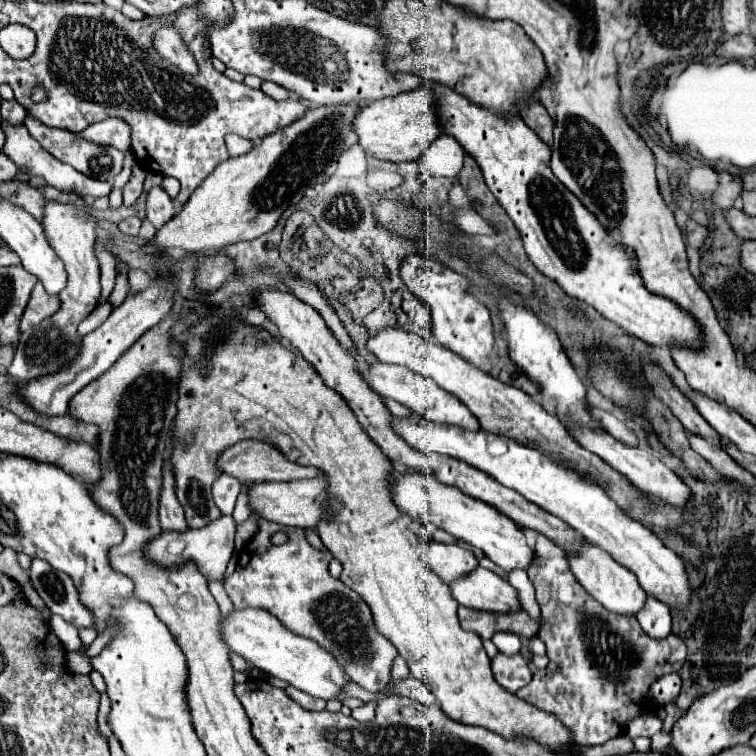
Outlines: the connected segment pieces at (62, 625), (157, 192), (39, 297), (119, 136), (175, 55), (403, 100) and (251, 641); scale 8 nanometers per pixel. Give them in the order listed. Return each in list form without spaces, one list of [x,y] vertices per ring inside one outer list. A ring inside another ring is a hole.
[[[51,615],[49,623],[51,623],[55,635],[61,639],[61,643],[65,645],[67,651],[75,651],[77,653],[77,651],[83,649],[83,643],[81,643],[81,639],[77,635],[75,625],[71,625],[71,623],[63,621],[63,617],[55,617],[55,615]]]
[[[153,187],[147,195],[147,219],[153,223],[155,231],[159,231],[173,217],[175,217],[175,207],[171,197],[161,187]]]
[[[37,283],[31,291],[31,297],[27,301],[27,307],[23,311],[23,317],[21,317],[21,323],[19,323],[19,331],[23,329],[29,329],[37,323],[41,323],[43,319],[51,317],[51,313],[55,313],[59,309],[59,297],[51,297],[45,293],[43,285]]]
[[[105,119],[99,123],[89,125],[81,133],[75,133],[77,137],[83,137],[85,141],[97,143],[97,145],[111,145],[119,151],[131,149],[131,131],[129,125],[121,119]]]
[[[163,27],[155,33],[155,49],[169,59],[171,63],[175,63],[181,71],[185,73],[197,73],[197,63],[193,59],[193,55],[187,51],[187,47],[181,41],[181,35],[171,29],[171,27]]]
[[[419,87],[395,97],[379,99],[375,105],[363,107],[353,123],[359,143],[367,155],[385,161],[413,161],[443,133],[435,113],[435,93],[429,87]]]
[[[263,609],[233,611],[229,617],[221,619],[221,627],[223,639],[233,653],[241,655],[257,669],[279,677],[313,697],[321,697],[325,701],[337,699],[343,693],[343,687],[349,683],[349,677],[345,675],[339,661],[335,661],[333,653],[329,653],[307,637],[289,633],[271,613]]]

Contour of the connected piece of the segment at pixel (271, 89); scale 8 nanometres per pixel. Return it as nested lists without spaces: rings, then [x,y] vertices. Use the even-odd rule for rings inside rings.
[[[265,81],[263,85],[261,85],[261,91],[267,95],[267,97],[271,97],[271,99],[275,99],[275,101],[283,101],[283,99],[289,99],[289,91],[285,91],[283,87],[279,87],[279,85],[273,85],[271,81]]]

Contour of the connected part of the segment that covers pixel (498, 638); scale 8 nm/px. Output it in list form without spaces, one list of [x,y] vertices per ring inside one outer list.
[[[495,633],[493,643],[503,655],[517,655],[521,649],[521,639],[515,633]]]

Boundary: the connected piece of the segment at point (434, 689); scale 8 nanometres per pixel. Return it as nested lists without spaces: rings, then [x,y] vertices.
[[[235,321],[233,331],[209,355],[209,377],[199,375],[199,371],[195,369],[195,361],[189,369],[183,367],[177,409],[179,413],[173,435],[175,449],[171,463],[177,481],[177,499],[185,509],[185,519],[191,529],[201,529],[221,517],[221,511],[211,497],[211,485],[221,475],[217,469],[217,459],[223,449],[243,439],[277,441],[277,437],[287,437],[285,441],[279,439],[279,443],[271,445],[279,445],[285,457],[289,457],[289,461],[293,463],[299,461],[299,465],[313,465],[321,469],[329,481],[329,511],[335,511],[335,521],[323,521],[317,531],[333,559],[337,559],[343,567],[339,579],[363,597],[373,613],[373,621],[375,627],[379,627],[379,633],[383,633],[383,637],[387,637],[397,647],[399,655],[407,661],[411,675],[435,695],[445,715],[459,723],[485,727],[493,733],[503,735],[505,739],[527,737],[555,753],[569,753],[567,729],[563,729],[563,725],[559,725],[559,721],[555,721],[551,713],[543,713],[533,705],[527,705],[523,699],[511,695],[493,679],[491,661],[483,649],[481,637],[477,633],[465,631],[459,625],[459,603],[453,599],[449,585],[445,585],[423,561],[421,541],[409,529],[413,519],[401,513],[391,497],[391,481],[395,473],[391,461],[367,437],[367,433],[363,433],[363,427],[359,425],[343,397],[325,387],[317,371],[303,357],[293,355],[285,345],[281,345],[281,339],[273,337],[269,331],[251,327],[243,321]]]

